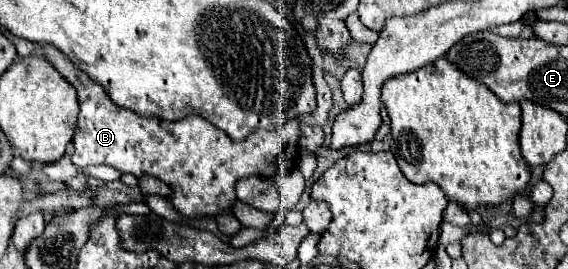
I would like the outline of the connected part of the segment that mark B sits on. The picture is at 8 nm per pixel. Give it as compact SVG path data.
M43 44L45 60L77 90L79 116L77 132L73 138L75 154L71 156L77 168L89 164L107 164L119 172L131 172L133 176L153 176L165 182L171 190L167 200L185 218L205 218L229 210L237 200L235 182L243 176L287 174L299 160L299 124L301 120L287 122L281 130L255 130L243 142L233 142L225 132L215 128L201 116L185 116L179 122L167 122L155 118L143 118L137 112L117 106L105 88L93 82L85 72L75 68L63 52L51 44Z

